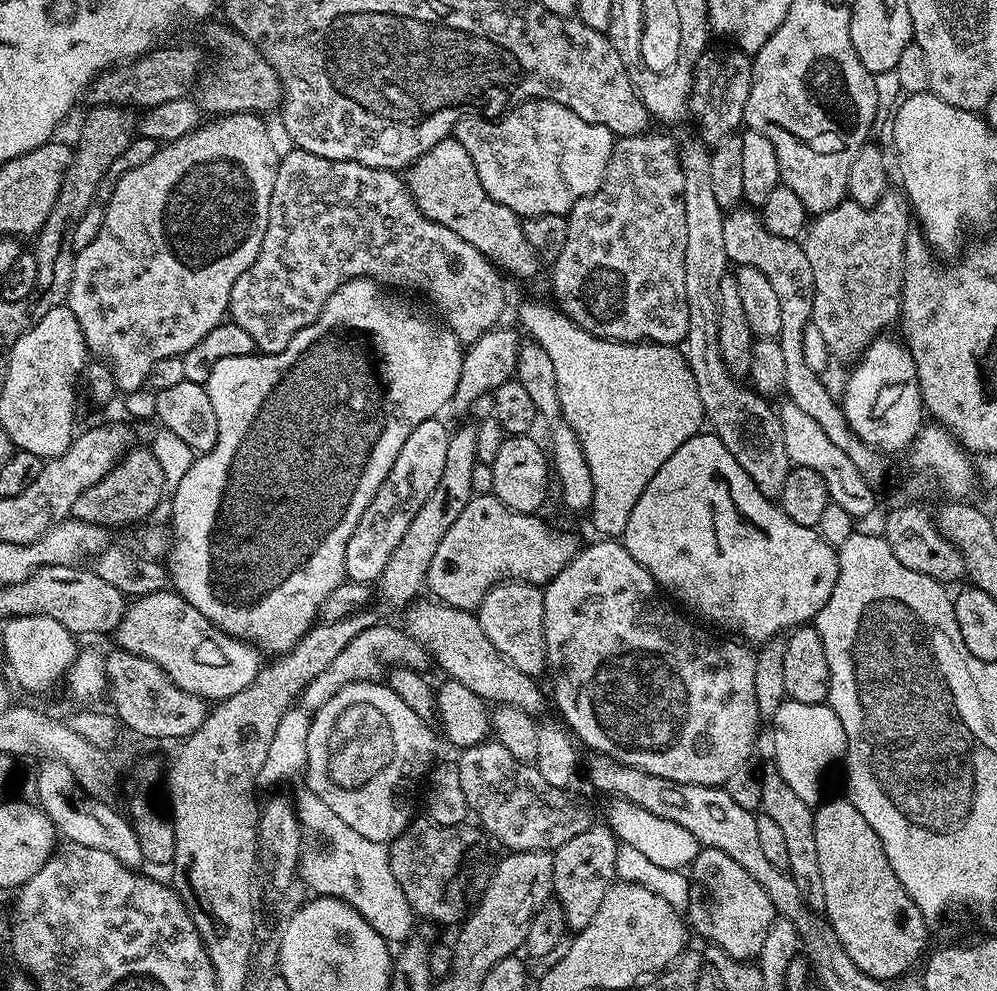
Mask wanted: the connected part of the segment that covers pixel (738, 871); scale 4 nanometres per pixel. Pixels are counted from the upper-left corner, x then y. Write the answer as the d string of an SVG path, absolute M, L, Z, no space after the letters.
M701 847L690 867L686 909L687 923L695 935L697 932L702 939L708 940L704 942L726 950L726 954L734 958L752 962L759 957L762 942L766 942L766 930L770 930L777 916L766 890L762 890L730 854L722 854L717 848Z

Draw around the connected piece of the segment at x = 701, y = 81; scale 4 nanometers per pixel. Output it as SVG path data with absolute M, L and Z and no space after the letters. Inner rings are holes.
M735 46L709 47L698 58L692 85L690 112L709 145L715 146L733 135L744 124L746 102L750 98L753 57ZM737 127L737 128L736 128Z

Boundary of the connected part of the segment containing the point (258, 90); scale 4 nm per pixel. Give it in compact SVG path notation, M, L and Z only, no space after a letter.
M231 27L216 28L208 36L208 44L216 51L216 73L199 85L194 99L205 113L227 114L230 112L275 113L282 104L280 79L262 58L262 54L242 34L232 31Z

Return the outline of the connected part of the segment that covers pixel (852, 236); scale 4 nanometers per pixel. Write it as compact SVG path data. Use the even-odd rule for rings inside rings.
M889 190L884 193L879 202L874 206L867 208L858 202L850 199L844 199L841 204L834 206L834 210L826 210L821 216L815 217L809 223L803 237L802 243L806 250L806 258L810 261L810 266L814 270L814 306L812 307L812 319L810 321L814 326L818 326L818 330L822 330L822 338L826 338L826 346L829 353L833 357L836 356L840 360L852 360L856 362L863 357L864 352L872 345L875 340L887 330L891 324L895 325L900 319L900 295L902 294L902 286L904 285L904 247L906 246L906 234L910 230L908 224L908 216L910 220L910 206L906 201L903 191Z

